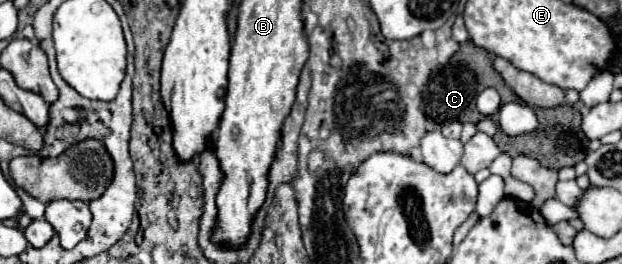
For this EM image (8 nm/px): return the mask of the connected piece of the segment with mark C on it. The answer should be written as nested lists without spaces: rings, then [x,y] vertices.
[[[472,41],[462,43],[460,51],[456,55],[452,55],[450,61],[430,77],[430,83],[424,91],[424,111],[426,111],[428,119],[438,125],[452,123],[452,121],[478,123],[480,119],[484,119],[484,115],[476,109],[476,95],[480,91],[484,91],[486,87],[494,87],[500,93],[502,103],[520,101],[514,95],[514,91],[504,83],[504,79],[494,71],[494,67],[492,67],[494,57],[496,57],[494,53],[488,53],[486,49],[476,47]]]

